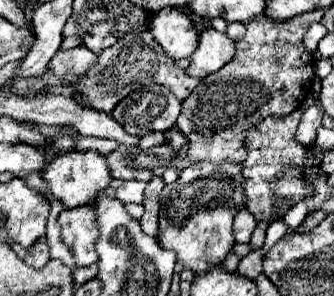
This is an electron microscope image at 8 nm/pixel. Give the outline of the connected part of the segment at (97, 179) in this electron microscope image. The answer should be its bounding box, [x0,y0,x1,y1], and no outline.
[41,151,111,209]

